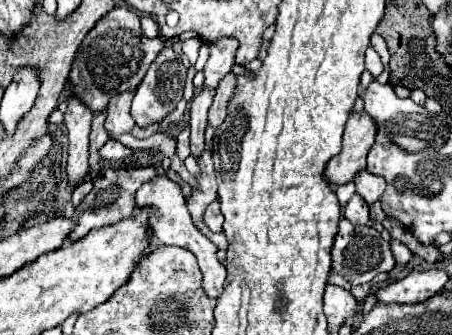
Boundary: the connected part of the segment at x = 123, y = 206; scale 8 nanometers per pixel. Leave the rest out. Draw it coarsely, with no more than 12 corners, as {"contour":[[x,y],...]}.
{"contour":[[104,112],[90,132],[92,192],[74,210],[68,242],[136,212],[148,168],[100,168]]}

